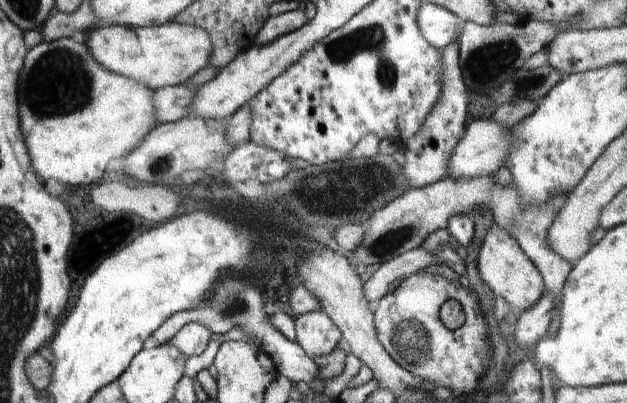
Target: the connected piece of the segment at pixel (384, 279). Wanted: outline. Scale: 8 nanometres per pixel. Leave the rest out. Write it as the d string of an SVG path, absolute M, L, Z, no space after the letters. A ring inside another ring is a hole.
M423 246L409 250L400 256L381 264L373 276L363 284L363 291L369 303L379 301L390 292L391 284L411 274L423 272L431 266L440 266L440 261Z

